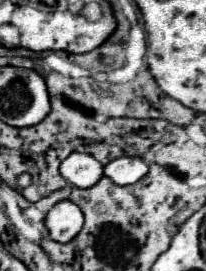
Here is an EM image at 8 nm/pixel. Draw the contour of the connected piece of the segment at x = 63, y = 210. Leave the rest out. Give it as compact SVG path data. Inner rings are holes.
M63 199L47 213L45 227L53 241L69 243L83 227L83 213L73 201Z

